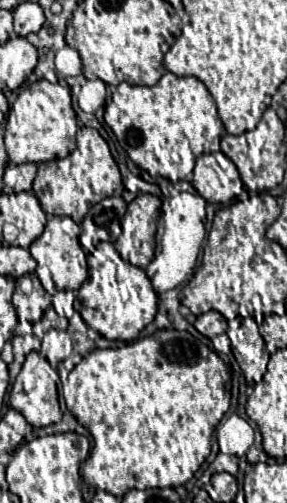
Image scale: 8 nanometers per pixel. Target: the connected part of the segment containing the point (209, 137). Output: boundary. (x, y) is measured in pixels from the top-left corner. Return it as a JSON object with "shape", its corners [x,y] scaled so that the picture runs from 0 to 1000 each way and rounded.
{"shape":[[[592,141],[537,173],[418,165],[390,185],[383,213],[390,221],[362,221],[362,241],[453,316],[523,348],[564,348],[599,364],[648,356],[676,336],[683,312],[725,304],[739,284],[780,264],[718,169],[683,153],[620,153]]]}

